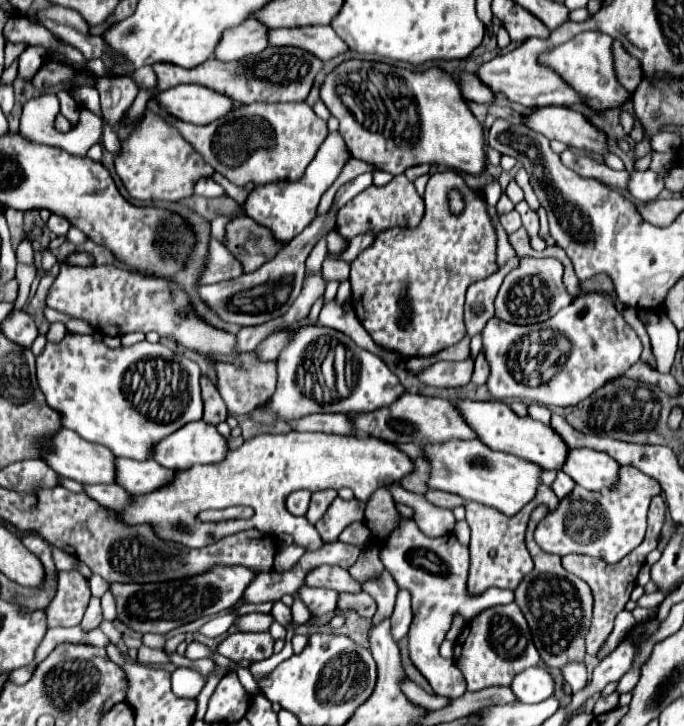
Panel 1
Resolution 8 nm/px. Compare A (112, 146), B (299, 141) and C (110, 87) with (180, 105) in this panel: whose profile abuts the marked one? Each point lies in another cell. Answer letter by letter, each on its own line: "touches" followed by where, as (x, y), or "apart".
A: apart
B: touches (191, 122)
C: apart

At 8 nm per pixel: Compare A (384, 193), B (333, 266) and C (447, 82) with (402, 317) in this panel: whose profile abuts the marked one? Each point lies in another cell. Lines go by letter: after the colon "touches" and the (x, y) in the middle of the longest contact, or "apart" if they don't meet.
A: touches (406, 227)
B: touches (349, 272)
C: touches (455, 169)

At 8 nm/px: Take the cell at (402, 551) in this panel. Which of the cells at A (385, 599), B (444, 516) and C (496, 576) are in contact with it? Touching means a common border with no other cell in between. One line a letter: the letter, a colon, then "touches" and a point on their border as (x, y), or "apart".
A: touches (392, 578)
B: touches (426, 533)
C: touches (487, 588)

